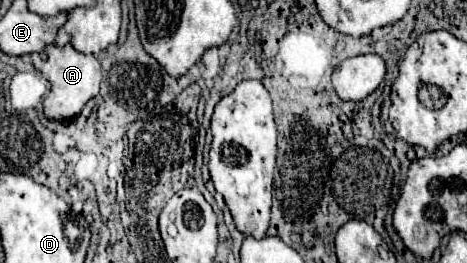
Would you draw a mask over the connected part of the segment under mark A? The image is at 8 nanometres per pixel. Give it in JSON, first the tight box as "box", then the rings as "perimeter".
{"box":[32,45,102,121],"perimeter":[[[48,45],[44,51],[46,51],[46,59],[42,59],[38,53],[32,53],[34,67],[50,81],[50,93],[44,99],[44,113],[50,119],[58,119],[58,121],[76,117],[82,111],[82,107],[100,91],[100,79],[102,79],[100,61],[94,55],[78,53],[72,45],[66,47]]]}

